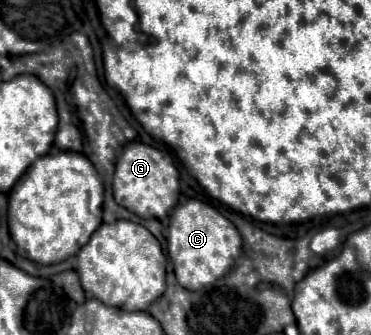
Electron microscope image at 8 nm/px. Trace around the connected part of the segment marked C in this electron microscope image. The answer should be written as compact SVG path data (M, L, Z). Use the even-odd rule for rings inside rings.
M188 199L174 207L168 227L168 257L174 263L174 275L184 289L196 291L212 285L232 267L234 259L240 255L242 237L238 229L222 217L214 207L204 201Z

